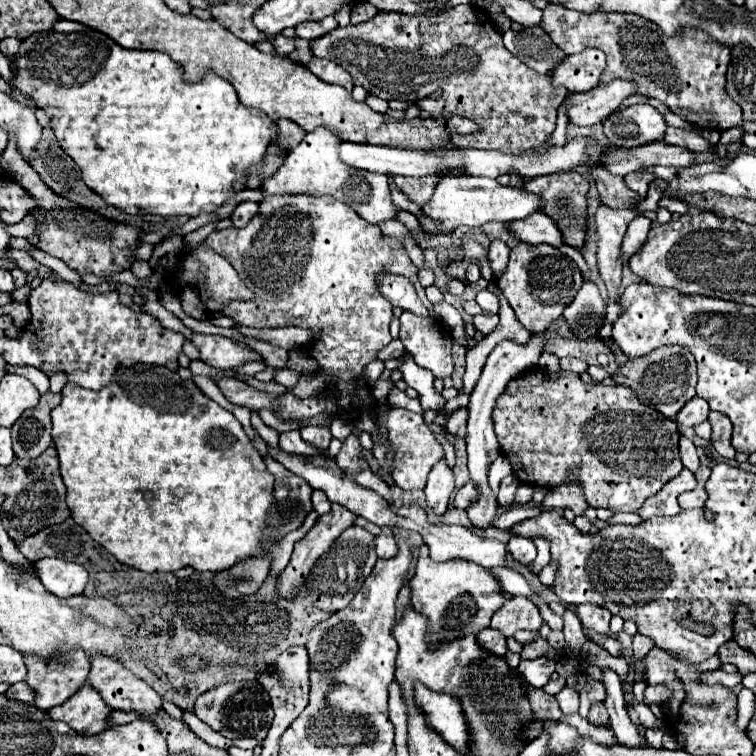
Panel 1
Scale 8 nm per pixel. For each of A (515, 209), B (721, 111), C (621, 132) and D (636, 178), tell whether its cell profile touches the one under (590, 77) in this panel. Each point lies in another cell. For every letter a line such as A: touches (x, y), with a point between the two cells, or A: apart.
A: apart
B: touches (598, 49)
C: apart
D: apart

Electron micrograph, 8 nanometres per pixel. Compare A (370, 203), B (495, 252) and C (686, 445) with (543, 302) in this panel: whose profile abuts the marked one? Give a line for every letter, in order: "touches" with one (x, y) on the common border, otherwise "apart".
A: apart
B: touches (505, 265)
C: apart

